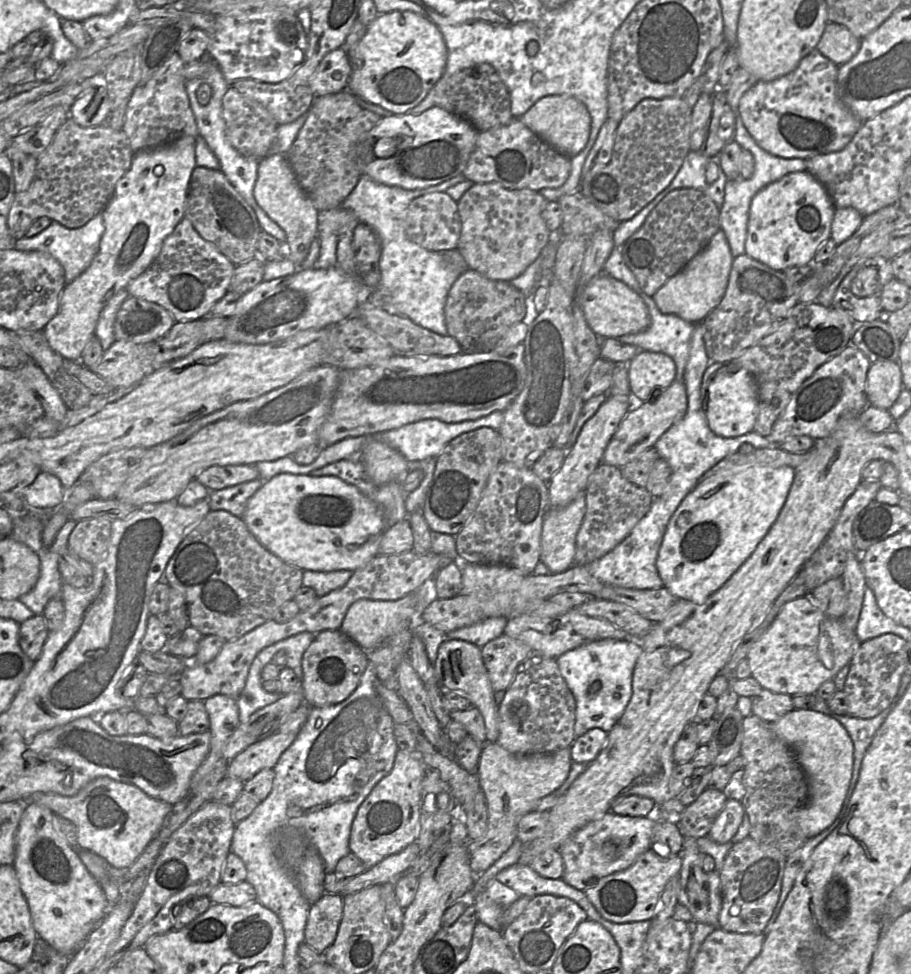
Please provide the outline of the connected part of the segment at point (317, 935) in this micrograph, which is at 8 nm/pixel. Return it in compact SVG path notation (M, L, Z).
M325 893L310 906L304 942L323 954L335 941L342 916L343 896Z

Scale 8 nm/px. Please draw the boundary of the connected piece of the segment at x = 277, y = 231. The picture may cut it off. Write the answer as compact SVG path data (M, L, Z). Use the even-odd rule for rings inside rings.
M215 69L207 78L195 78L186 81L186 91L190 107L196 118L199 136L195 145L196 166L212 170L221 170L229 182L253 209L260 228L273 236L280 243L286 243L285 231L276 224L255 200L253 191L258 176L259 160L241 155L229 142L226 135L226 124L223 117L222 101L230 87L219 69ZM201 85L208 85L212 90L210 102L205 105L199 104L197 91Z

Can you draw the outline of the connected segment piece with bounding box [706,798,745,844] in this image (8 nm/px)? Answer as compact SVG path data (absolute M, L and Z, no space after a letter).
M728 798L706 836L719 844L731 841L738 831L744 813L741 801Z

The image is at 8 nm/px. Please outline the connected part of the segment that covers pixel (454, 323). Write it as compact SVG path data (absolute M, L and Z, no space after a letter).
M475 270L463 272L452 285L445 303L448 335L456 339L463 352L495 348L514 324L526 316L526 296L508 281L492 280Z

